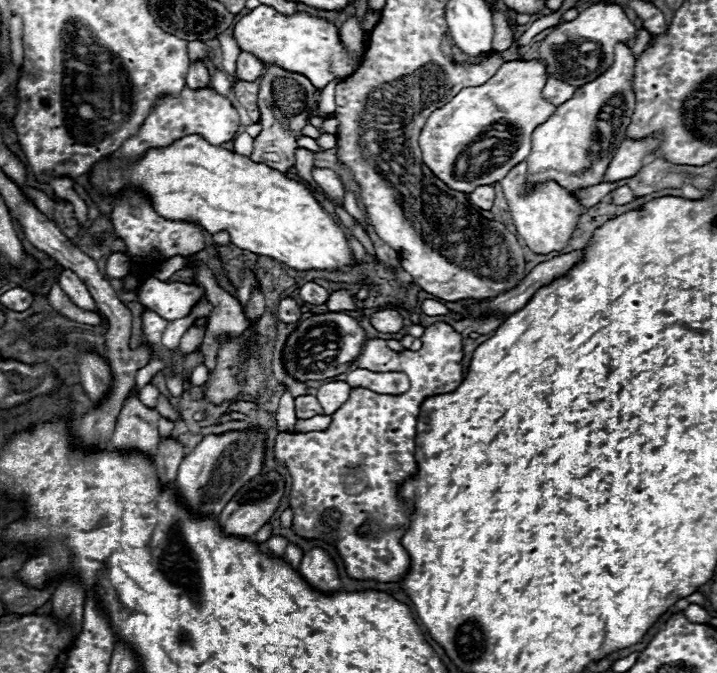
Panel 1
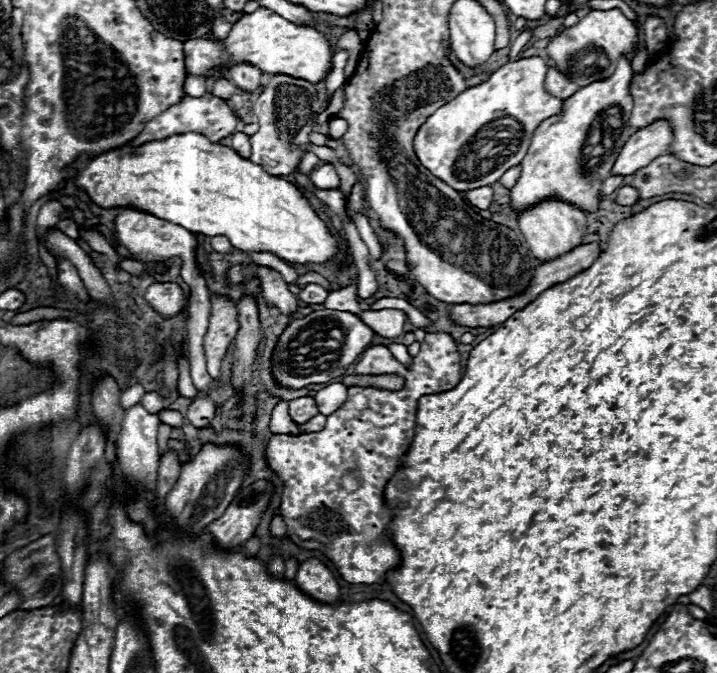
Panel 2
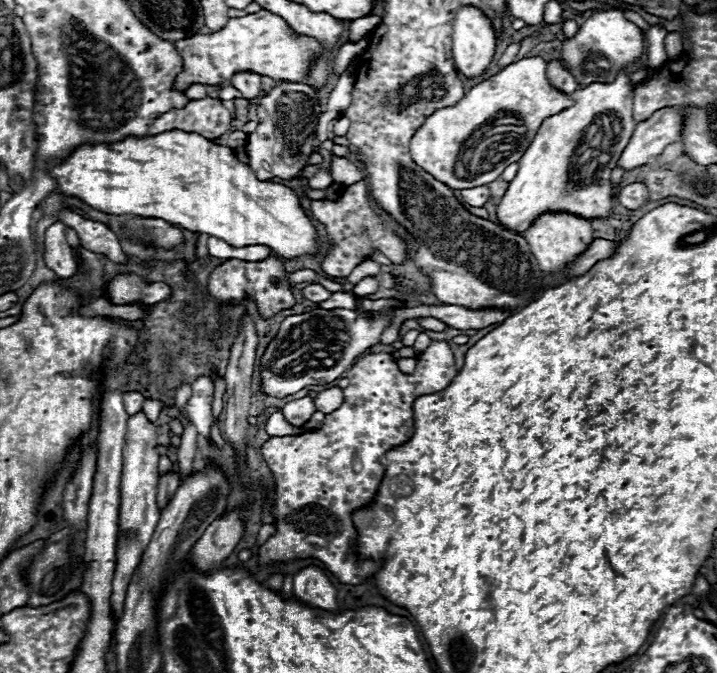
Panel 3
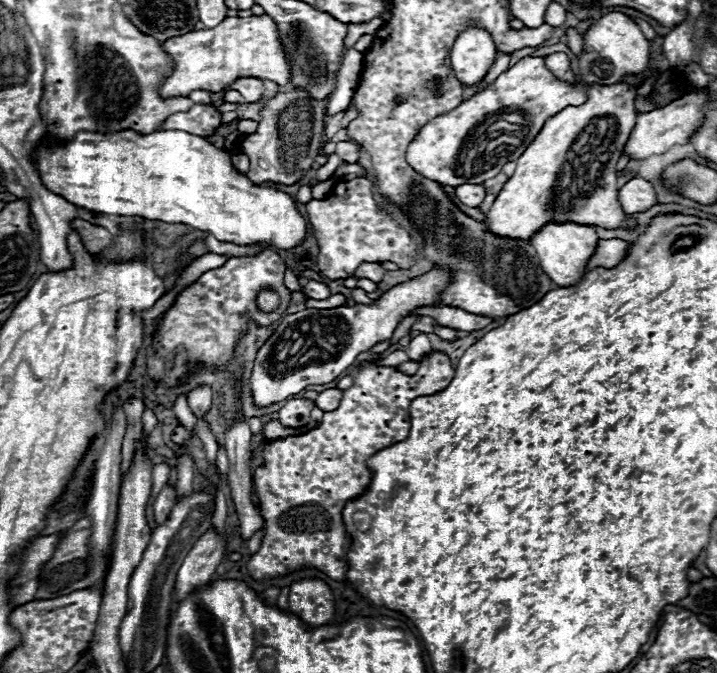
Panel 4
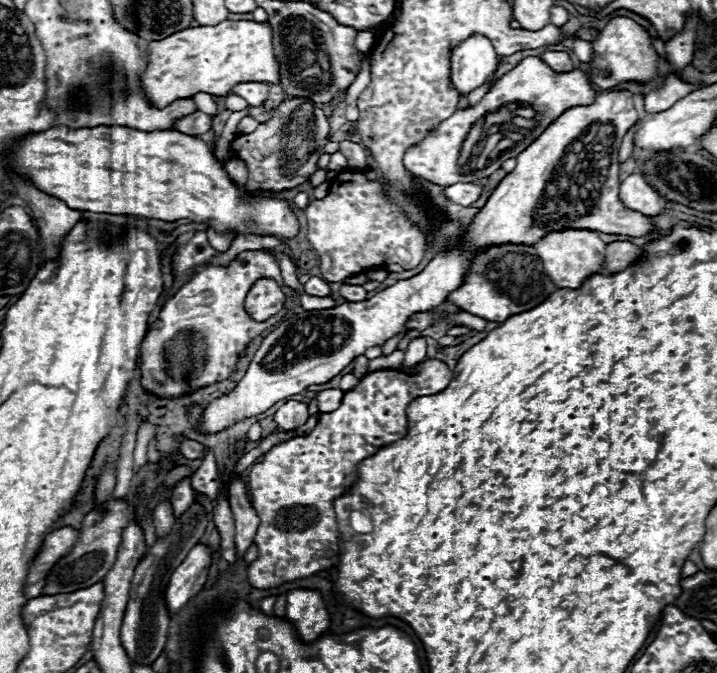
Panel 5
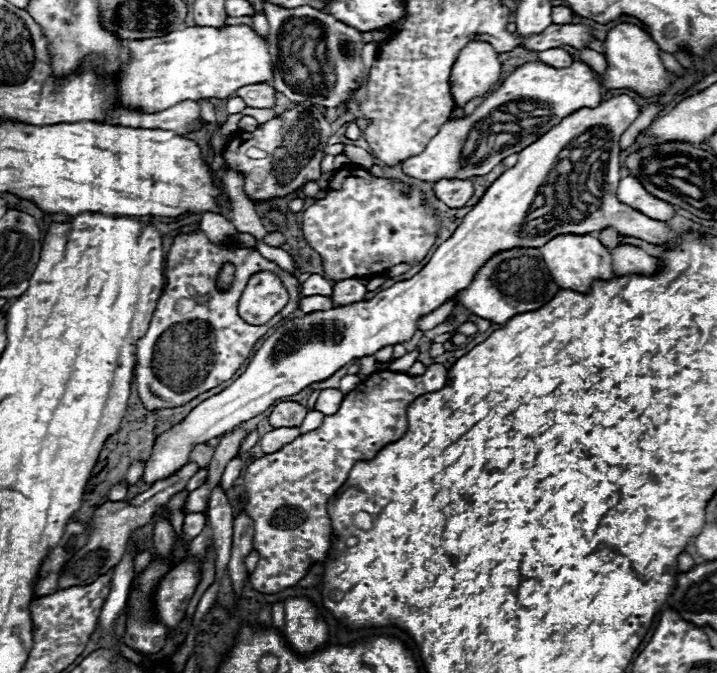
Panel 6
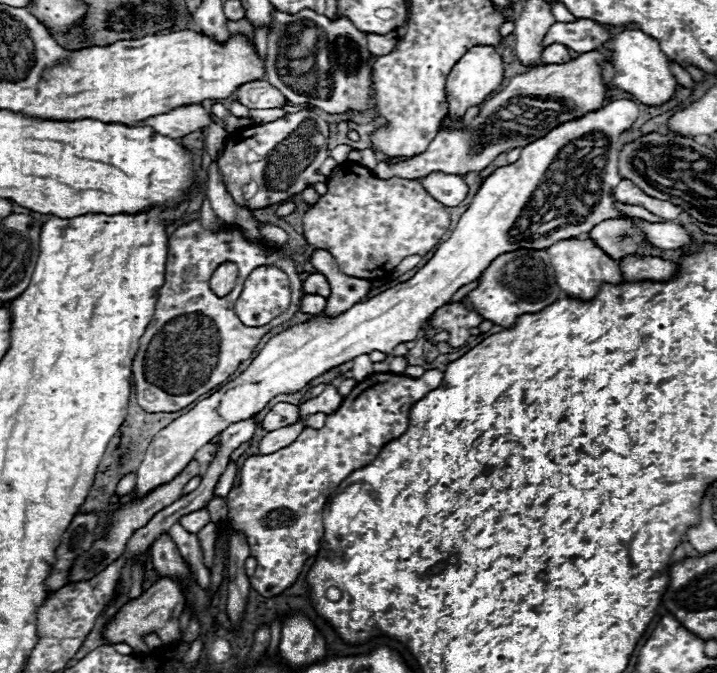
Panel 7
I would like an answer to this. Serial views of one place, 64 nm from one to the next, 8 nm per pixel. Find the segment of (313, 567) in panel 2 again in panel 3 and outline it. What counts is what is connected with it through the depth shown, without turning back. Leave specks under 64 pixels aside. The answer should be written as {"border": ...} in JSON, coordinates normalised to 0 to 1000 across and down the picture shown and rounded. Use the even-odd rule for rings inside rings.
{"border":[[[427,841],[410,853],[410,886],[446,906],[469,906],[469,874],[444,841]]]}

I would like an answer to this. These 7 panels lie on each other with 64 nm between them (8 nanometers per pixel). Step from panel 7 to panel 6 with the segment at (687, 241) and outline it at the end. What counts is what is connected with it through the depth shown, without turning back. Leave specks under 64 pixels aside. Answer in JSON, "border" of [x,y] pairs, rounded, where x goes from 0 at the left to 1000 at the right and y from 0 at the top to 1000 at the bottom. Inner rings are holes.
{"border":[[[876,140],[840,149],[831,160],[798,166],[722,229],[722,244],[706,253],[678,282],[630,354],[605,374],[603,386],[580,410],[552,419],[527,434],[519,446],[432,464],[396,478],[365,508],[343,553],[324,574],[276,600],[251,633],[218,654],[215,672],[201,695],[201,716],[218,716],[243,704],[265,686],[262,678],[271,660],[290,657],[365,615],[385,594],[460,562],[488,535],[519,526],[541,511],[572,505],[580,493],[580,475],[647,431],[667,398],[692,374],[706,368],[753,368],[781,348],[823,348],[848,336],[870,351],[895,354],[921,366],[940,360],[943,348],[926,330],[909,327],[859,294],[868,264],[862,211],[868,196],[890,172],[893,160]]]}

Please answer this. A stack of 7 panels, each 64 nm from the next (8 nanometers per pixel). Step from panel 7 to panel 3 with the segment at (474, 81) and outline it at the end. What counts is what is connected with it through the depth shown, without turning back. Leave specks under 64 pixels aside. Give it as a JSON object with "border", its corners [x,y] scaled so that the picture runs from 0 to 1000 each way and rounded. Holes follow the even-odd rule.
{"border":[[[644,9],[633,27],[630,89],[653,116],[669,113],[686,92],[692,74],[692,51],[686,33],[672,15]]]}

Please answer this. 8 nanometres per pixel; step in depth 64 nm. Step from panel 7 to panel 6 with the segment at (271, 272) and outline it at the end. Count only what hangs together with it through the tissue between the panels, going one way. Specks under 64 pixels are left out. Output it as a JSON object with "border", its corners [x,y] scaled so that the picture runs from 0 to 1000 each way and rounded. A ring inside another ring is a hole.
{"border":[[[360,404],[346,416],[332,464],[346,481],[371,481],[402,452],[402,434],[379,404]]]}

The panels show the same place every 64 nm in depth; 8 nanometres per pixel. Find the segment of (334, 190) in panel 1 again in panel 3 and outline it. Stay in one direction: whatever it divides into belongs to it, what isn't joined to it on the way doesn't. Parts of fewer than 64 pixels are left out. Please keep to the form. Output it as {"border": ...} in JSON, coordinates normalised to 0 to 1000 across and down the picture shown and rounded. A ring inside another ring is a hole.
{"border":[[[452,241],[449,244],[449,250],[446,250],[446,256],[441,259],[441,262],[435,262],[430,269],[430,279],[432,281],[449,281],[457,279],[457,276],[463,276],[463,259],[460,259],[463,253],[460,253],[460,244],[457,241]]]}

